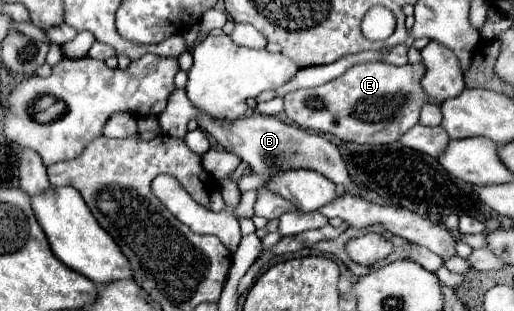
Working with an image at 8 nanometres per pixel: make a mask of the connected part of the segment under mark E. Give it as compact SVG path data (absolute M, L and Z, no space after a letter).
M366 62L352 66L342 76L326 82L318 88L296 90L284 96L286 116L302 128L334 134L344 142L356 144L390 144L408 132L420 114L420 106L426 104L426 96L420 88L424 74L422 64L392 66L386 62Z

